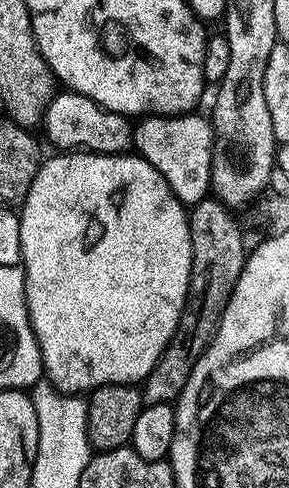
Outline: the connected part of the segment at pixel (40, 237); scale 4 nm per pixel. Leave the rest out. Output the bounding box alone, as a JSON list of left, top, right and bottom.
[18,152,191,393]

